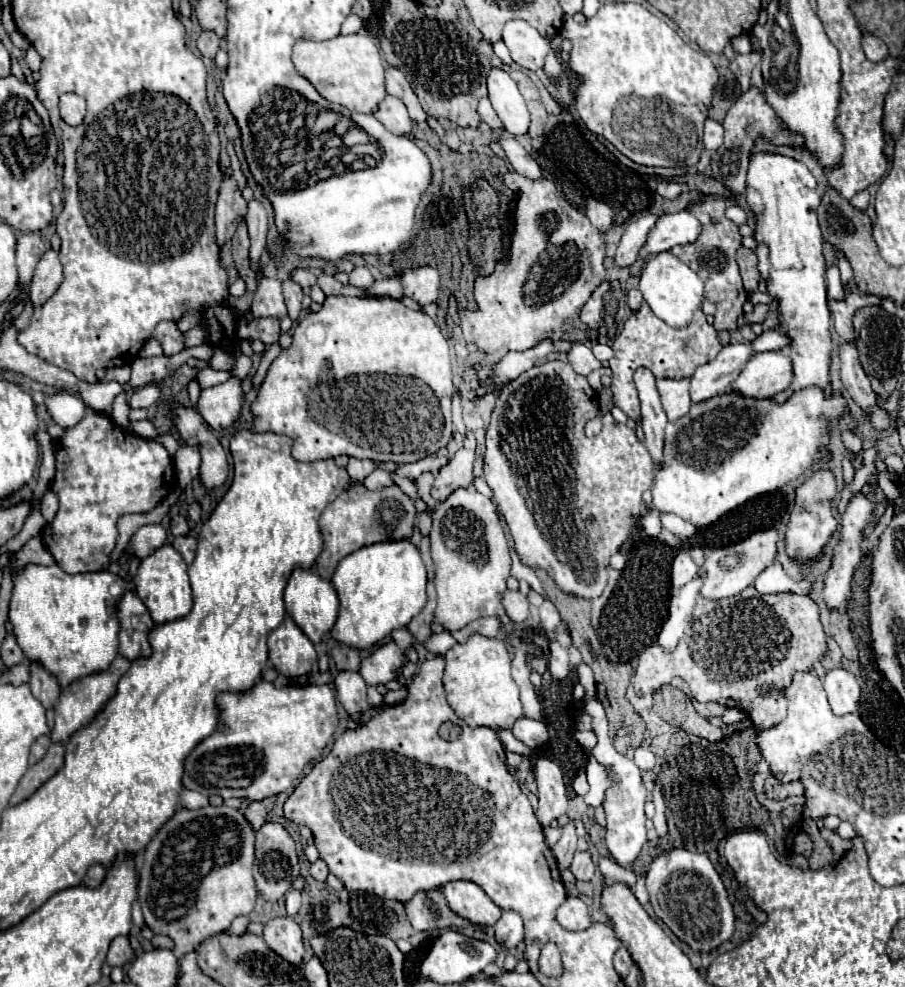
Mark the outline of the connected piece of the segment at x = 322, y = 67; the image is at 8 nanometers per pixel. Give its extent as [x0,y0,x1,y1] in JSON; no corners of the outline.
[293,35,387,113]

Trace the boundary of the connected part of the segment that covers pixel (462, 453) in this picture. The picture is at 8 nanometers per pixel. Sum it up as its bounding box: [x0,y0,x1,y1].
[431,449,475,501]

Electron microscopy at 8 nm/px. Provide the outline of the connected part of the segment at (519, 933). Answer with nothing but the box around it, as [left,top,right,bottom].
[495,911,523,947]

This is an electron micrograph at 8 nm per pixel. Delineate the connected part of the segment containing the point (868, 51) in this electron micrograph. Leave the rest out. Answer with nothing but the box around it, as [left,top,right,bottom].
[863,33,889,61]

